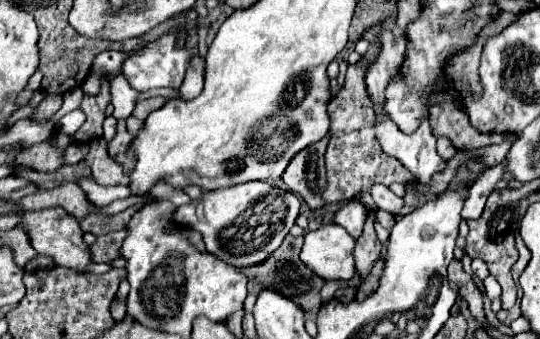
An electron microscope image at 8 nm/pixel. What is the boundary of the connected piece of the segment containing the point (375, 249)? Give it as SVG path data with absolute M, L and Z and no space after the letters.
M368 218L364 224L364 232L362 236L356 240L356 248L354 248L354 258L356 258L356 270L360 274L360 280L364 280L374 262L380 258L382 252L382 244L376 238L376 230L374 230L374 220Z

